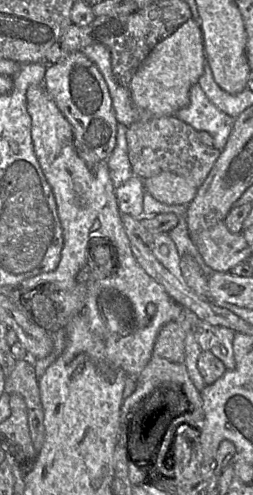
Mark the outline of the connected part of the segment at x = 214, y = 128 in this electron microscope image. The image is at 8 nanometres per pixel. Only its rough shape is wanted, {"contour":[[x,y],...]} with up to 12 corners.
{"contour":[[197,83],[174,116],[208,132],[224,149],[235,119],[219,110]]}

